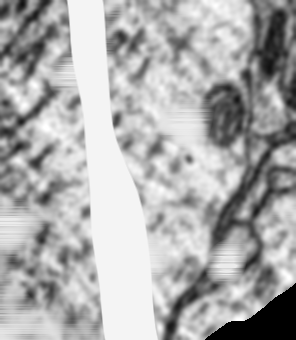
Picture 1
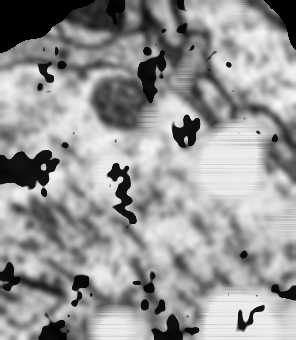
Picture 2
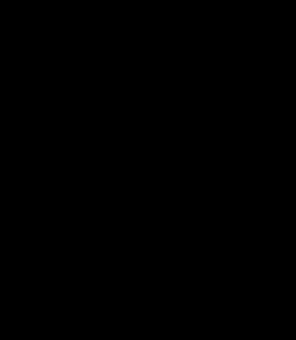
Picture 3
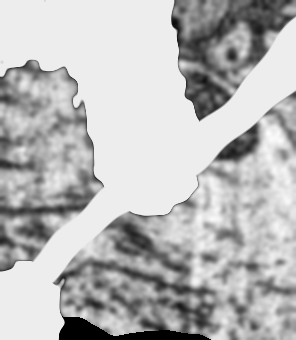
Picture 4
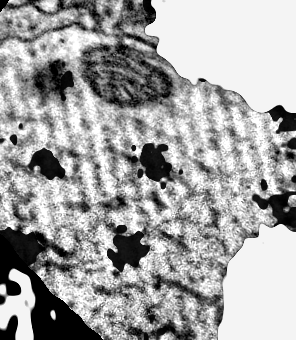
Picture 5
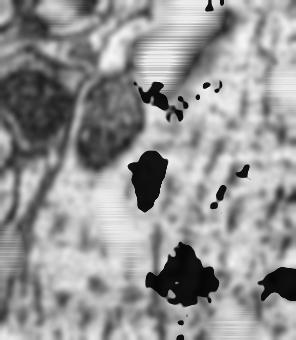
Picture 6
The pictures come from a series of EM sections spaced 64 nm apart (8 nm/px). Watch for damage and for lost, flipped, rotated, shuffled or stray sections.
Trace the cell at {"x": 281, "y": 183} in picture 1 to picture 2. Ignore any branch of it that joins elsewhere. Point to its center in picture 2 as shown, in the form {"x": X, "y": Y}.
{"x": 194, "y": 64}

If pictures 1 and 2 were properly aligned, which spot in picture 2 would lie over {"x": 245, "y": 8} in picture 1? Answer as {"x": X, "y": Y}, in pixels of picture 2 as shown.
{"x": 16, "y": 71}

